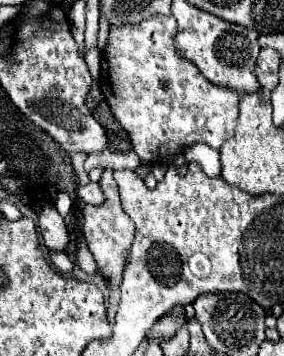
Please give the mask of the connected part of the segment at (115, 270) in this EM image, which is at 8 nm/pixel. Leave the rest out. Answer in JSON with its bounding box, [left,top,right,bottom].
[83,169,135,289]

